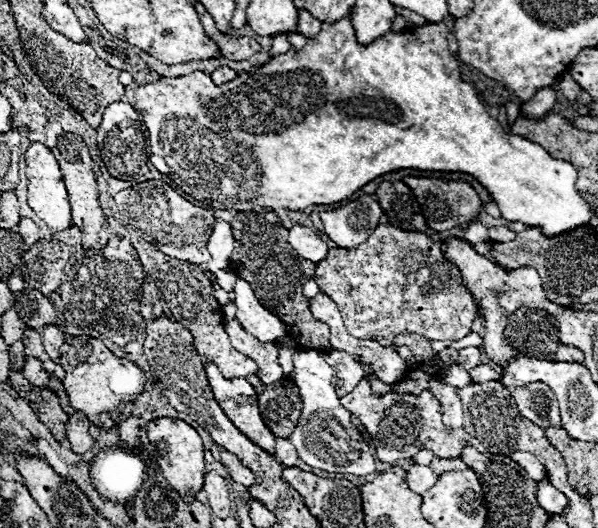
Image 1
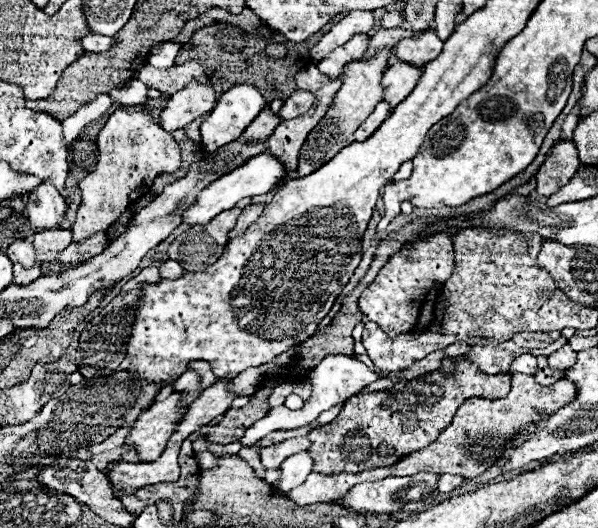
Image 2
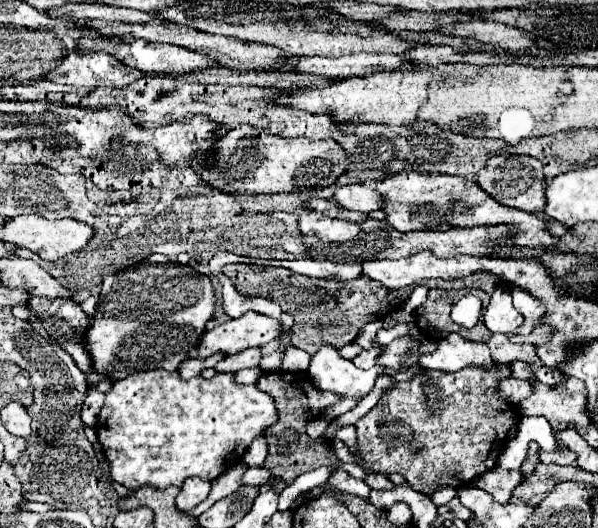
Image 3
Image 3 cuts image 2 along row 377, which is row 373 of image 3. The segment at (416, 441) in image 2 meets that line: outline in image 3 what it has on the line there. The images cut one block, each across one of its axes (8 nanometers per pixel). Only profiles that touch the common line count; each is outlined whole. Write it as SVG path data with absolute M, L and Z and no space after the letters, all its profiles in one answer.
M496 364L490 370L484 368L462 368L458 372L446 374L440 370L422 370L408 382L398 382L390 392L378 400L378 404L358 420L356 424L356 452L350 452L360 468L370 468L384 476L402 474L408 484L432 496L434 490L442 486L460 488L470 486L480 474L496 468L498 456L508 440L508 430L516 424L516 406L504 402L498 396L498 380L510 376L510 368Z

